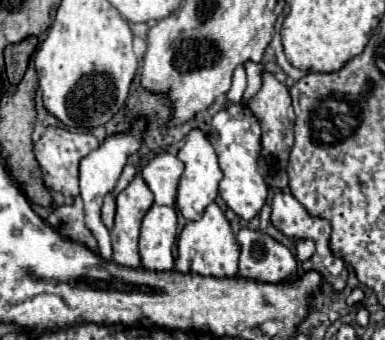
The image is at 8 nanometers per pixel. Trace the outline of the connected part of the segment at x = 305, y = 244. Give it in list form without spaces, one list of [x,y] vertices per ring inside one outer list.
[[[294,239],[292,243],[296,247],[298,261],[306,261],[306,259],[310,259],[314,255],[314,241],[310,241],[310,239]]]

